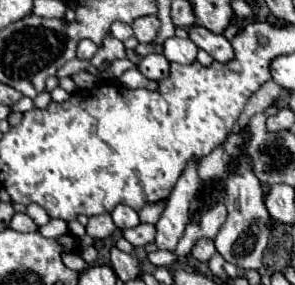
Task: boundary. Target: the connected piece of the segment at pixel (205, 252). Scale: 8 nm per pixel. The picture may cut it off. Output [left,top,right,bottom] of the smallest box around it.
[191,238,215,262]

